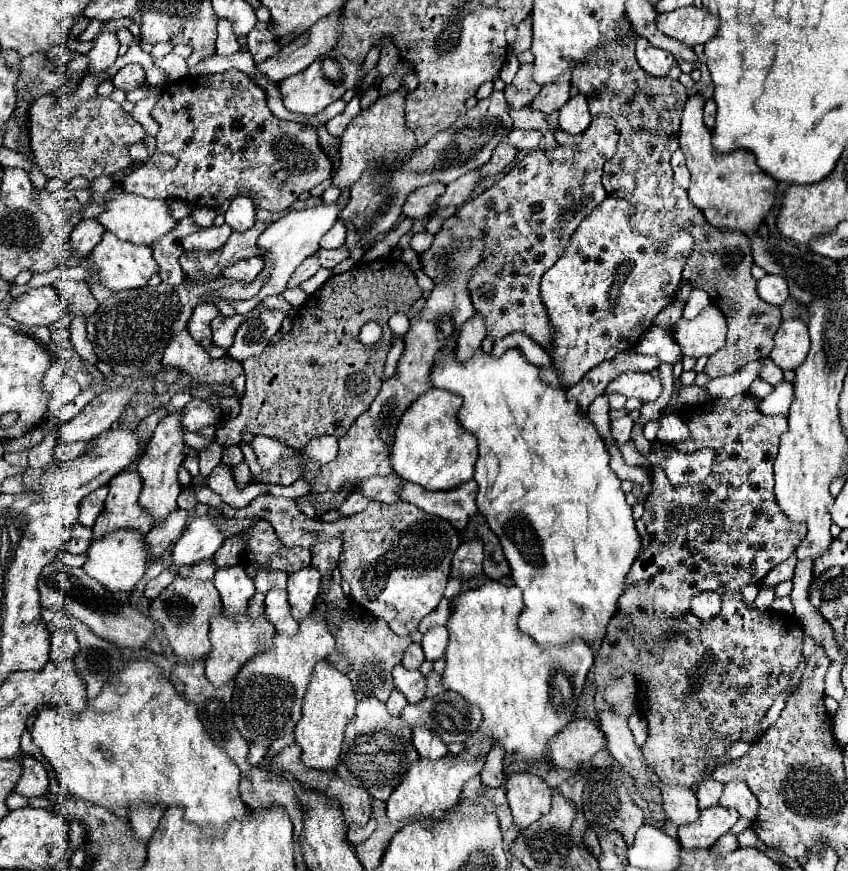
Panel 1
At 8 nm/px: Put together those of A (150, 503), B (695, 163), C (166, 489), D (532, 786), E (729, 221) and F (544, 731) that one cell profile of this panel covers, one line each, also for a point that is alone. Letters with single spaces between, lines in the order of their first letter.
A C
B E
D
F

